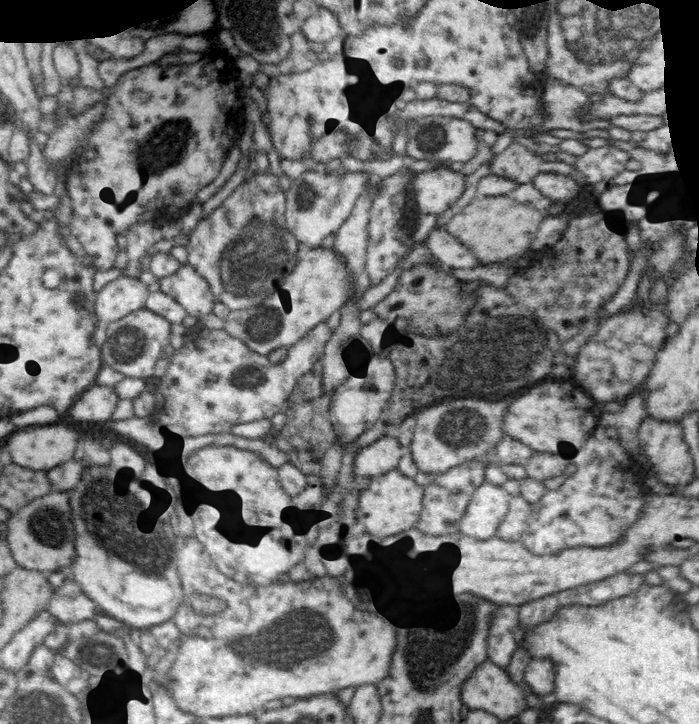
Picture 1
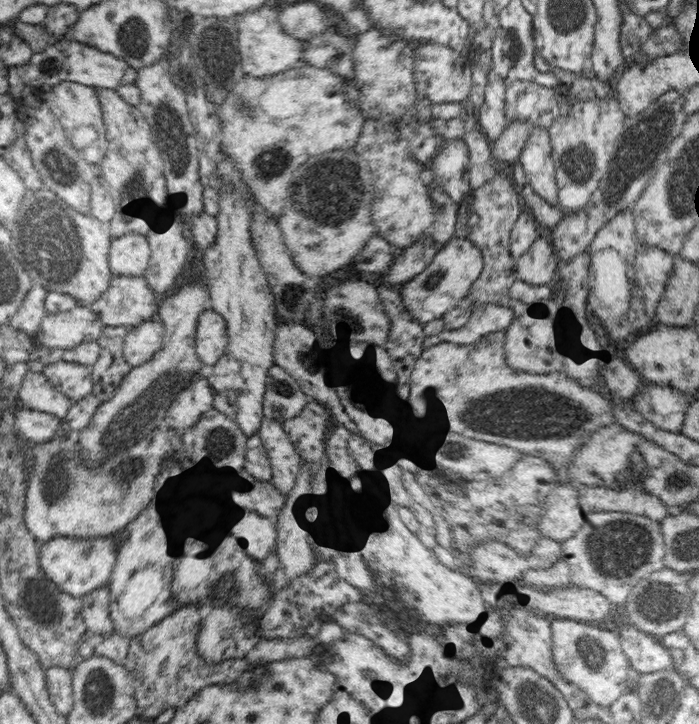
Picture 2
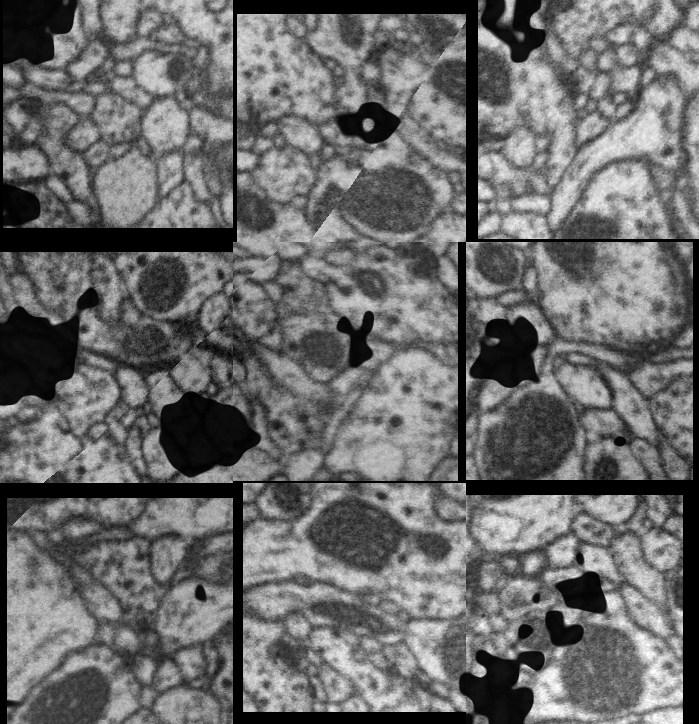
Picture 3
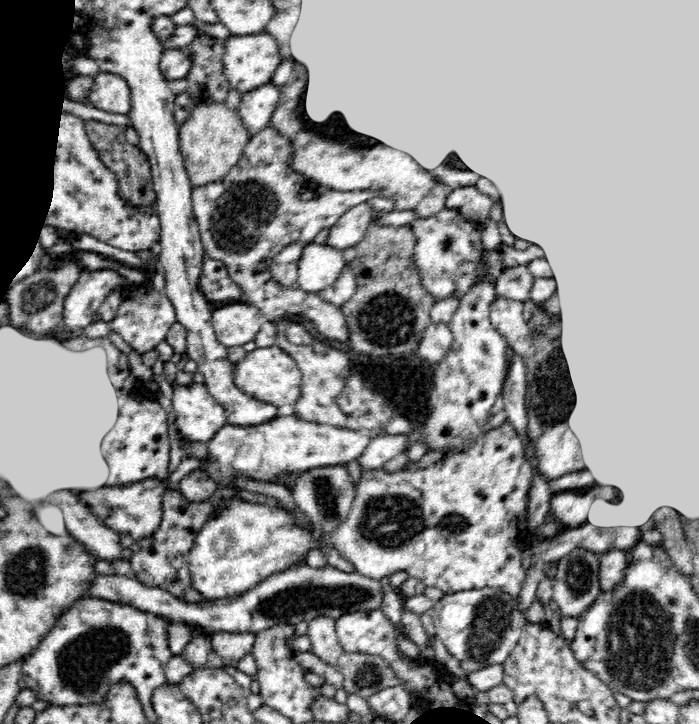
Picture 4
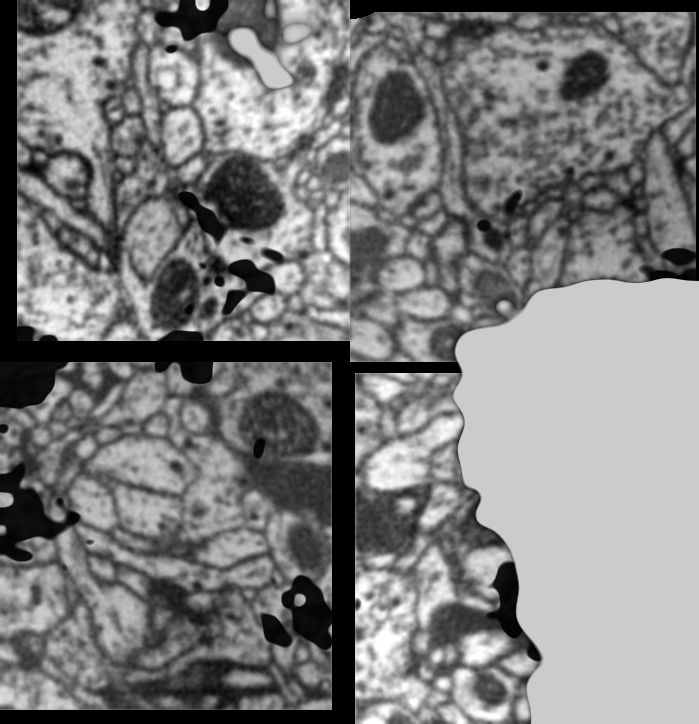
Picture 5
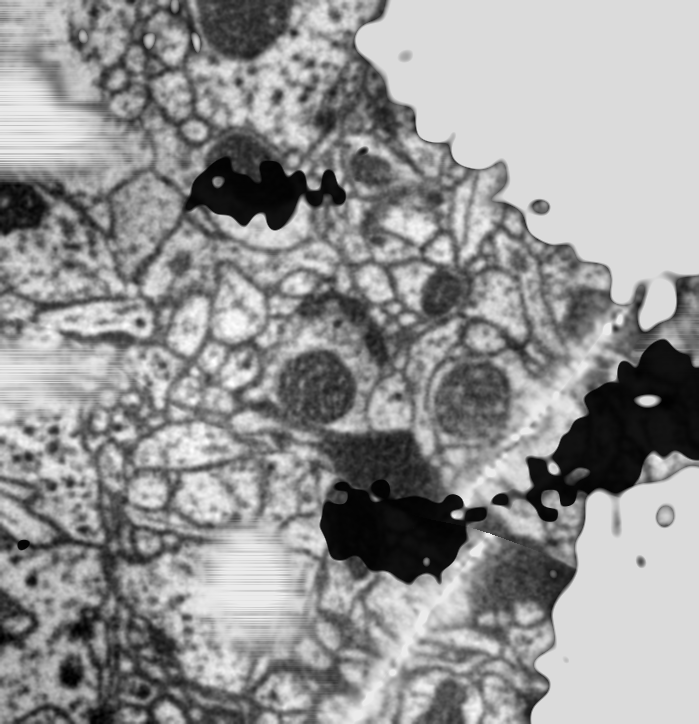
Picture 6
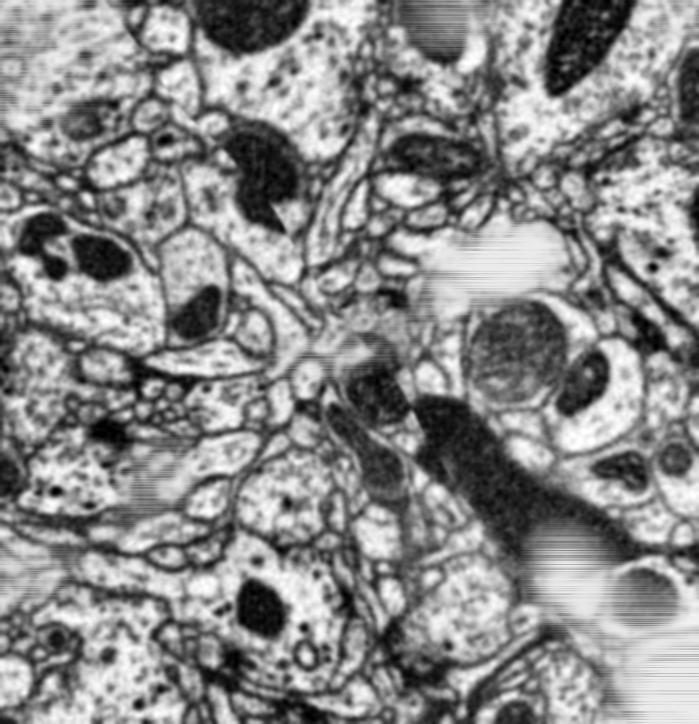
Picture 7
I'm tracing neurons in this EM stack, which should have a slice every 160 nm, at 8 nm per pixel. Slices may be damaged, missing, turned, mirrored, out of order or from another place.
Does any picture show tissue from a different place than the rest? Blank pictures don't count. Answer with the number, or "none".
2

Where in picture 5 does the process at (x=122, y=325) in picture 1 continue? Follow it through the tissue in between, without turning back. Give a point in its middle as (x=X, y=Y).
(x=441, y=348)

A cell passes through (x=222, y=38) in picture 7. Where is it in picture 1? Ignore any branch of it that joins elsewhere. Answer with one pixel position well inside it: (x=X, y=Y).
(x=463, y=38)

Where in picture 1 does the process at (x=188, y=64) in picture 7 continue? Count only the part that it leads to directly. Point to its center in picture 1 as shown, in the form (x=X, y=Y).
(x=436, y=189)

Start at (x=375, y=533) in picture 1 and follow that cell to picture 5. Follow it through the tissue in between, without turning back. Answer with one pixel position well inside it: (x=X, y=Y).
(x=143, y=462)

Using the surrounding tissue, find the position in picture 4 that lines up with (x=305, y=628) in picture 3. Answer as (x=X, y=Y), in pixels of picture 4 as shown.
(x=329, y=623)

